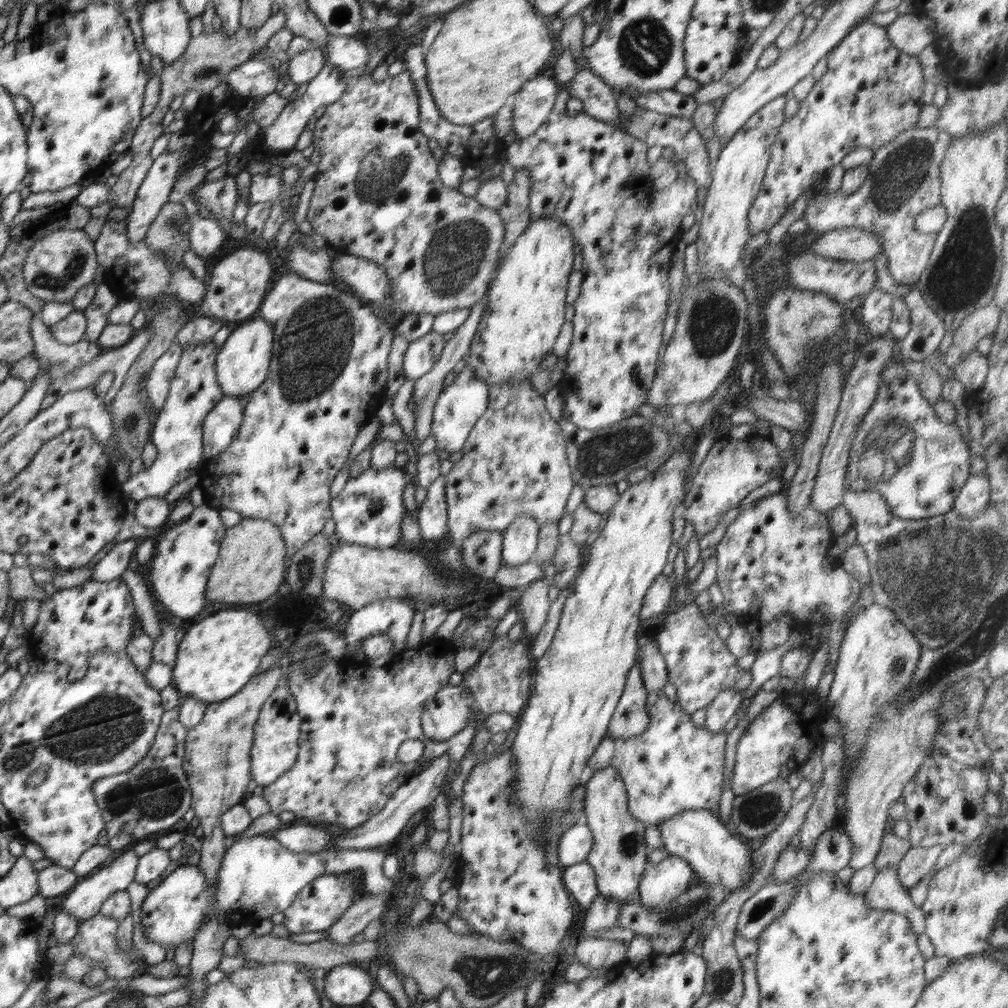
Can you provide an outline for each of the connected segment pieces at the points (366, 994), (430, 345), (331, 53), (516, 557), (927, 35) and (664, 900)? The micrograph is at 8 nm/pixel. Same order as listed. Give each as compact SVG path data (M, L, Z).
M340 965L327 971L324 995L334 1006L352 1007L368 1000L374 988L365 965Z
M430 331L407 346L403 356L403 371L407 378L424 376L441 357L446 341L442 334Z
M330 35L324 52L329 64L342 72L365 67L370 61L368 47L361 39Z
M520 516L506 528L503 537L503 565L520 566L531 561L536 552L539 526L531 518Z
M917 14L899 15L886 27L890 43L912 57L918 56L935 41L935 22L927 16Z
M672 854L663 859L661 863L648 862L645 864L645 874L641 878L637 890L638 902L643 906L649 906L649 908L664 906L664 904L668 904L693 885L695 883L694 878L694 871L689 862L685 861L685 858Z

